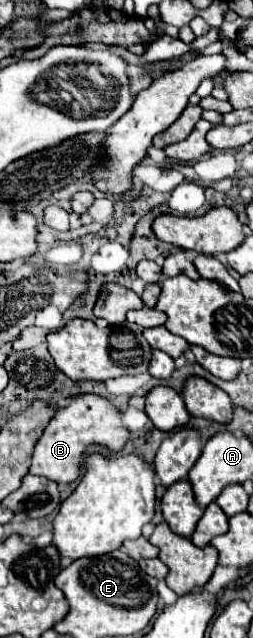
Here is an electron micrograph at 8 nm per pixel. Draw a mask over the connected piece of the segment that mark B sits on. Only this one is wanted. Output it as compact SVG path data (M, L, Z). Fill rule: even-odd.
M79 395L67 407L61 407L55 413L53 421L49 421L33 453L31 473L47 477L55 483L71 483L81 473L87 447L99 445L109 449L111 453L119 453L125 447L127 439L129 429L123 425L119 409L109 399L97 395Z

